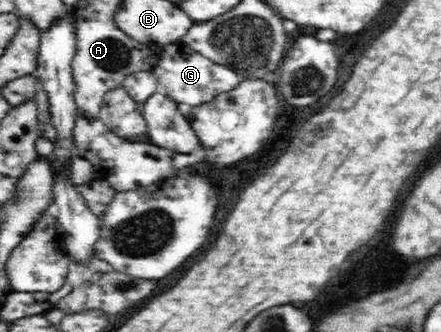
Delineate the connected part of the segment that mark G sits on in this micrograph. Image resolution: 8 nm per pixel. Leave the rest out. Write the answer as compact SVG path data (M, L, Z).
M166 45L155 50L158 55L157 66L152 73L153 77L157 79L157 93L168 95L177 104L189 104L194 107L208 103L213 100L213 97L237 88L243 79L231 68L213 62L187 46L173 48L171 45Z

